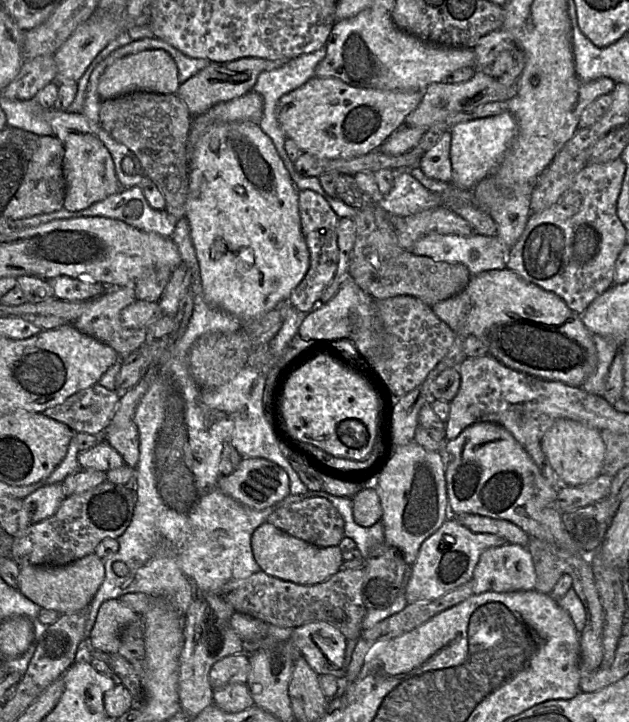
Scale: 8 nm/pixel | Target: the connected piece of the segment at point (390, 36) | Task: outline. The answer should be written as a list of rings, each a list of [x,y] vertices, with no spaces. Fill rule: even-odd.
[[[368,8],[357,15],[336,21],[325,44],[326,56],[315,68],[315,76],[337,78],[359,88],[392,91],[424,91],[430,84],[439,83],[460,68],[475,68],[476,55],[471,48],[454,48],[426,42],[398,28],[389,11]]]

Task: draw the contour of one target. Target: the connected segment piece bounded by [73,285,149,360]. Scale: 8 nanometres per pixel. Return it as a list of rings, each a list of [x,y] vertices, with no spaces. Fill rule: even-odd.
[[[133,285],[108,289],[104,294],[89,301],[85,311],[73,322],[73,326],[81,333],[107,344],[116,351],[120,360],[124,360],[149,340],[146,328],[127,328],[121,322],[122,310],[135,301],[137,299]]]

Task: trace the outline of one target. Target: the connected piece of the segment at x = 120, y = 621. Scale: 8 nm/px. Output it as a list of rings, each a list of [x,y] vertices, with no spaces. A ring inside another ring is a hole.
[[[118,599],[106,600],[100,606],[88,635],[90,648],[105,653],[118,653],[122,629],[138,617]]]

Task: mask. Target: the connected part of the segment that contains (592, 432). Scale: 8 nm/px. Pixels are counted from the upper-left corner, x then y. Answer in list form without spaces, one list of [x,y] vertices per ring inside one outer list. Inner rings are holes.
[[[570,419],[557,420],[544,434],[542,449],[562,485],[585,484],[602,473],[605,445],[599,430]]]

